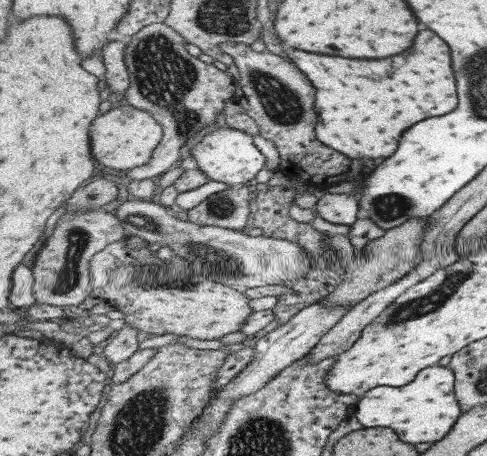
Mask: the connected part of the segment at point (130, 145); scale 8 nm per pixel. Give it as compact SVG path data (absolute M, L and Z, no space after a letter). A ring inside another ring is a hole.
M119 107L95 121L91 127L91 139L95 143L95 157L113 169L129 171L147 165L154 157L164 135L163 124L159 123L151 113L135 109L135 107Z

